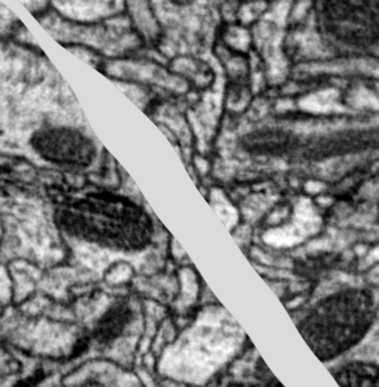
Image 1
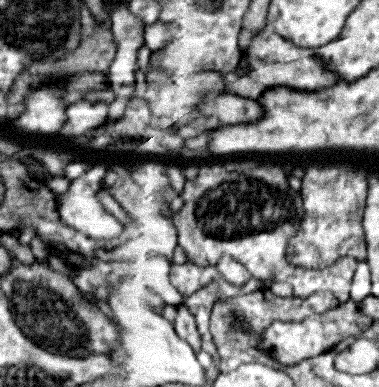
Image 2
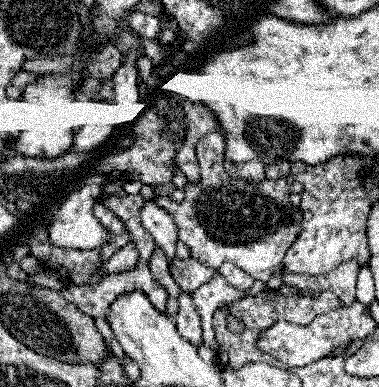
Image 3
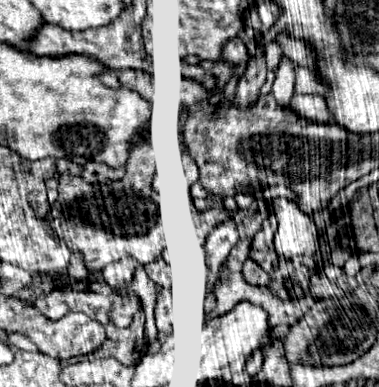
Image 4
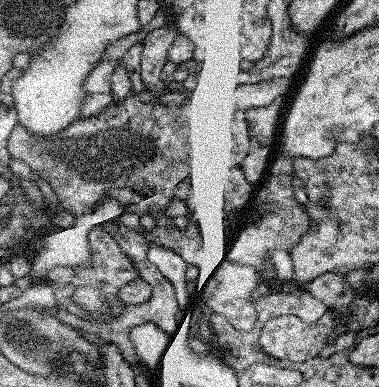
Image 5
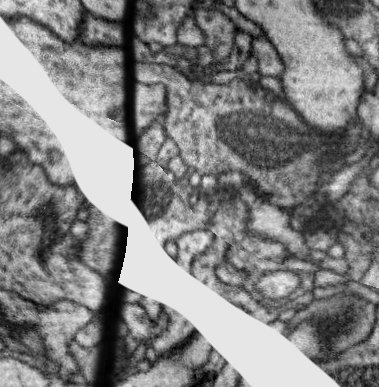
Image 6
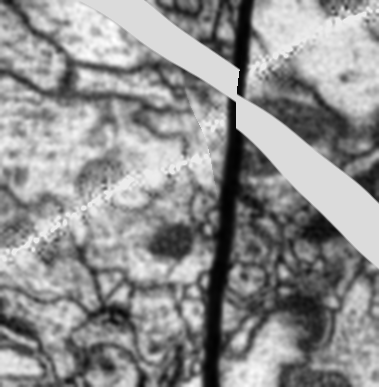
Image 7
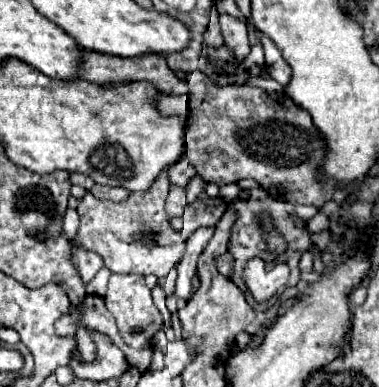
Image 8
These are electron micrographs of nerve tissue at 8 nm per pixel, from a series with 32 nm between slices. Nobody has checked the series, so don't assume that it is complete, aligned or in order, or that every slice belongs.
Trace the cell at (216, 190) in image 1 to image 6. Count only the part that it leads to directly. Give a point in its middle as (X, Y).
(191, 244)

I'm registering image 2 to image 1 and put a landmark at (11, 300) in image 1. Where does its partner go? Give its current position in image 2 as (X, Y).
(349, 299)

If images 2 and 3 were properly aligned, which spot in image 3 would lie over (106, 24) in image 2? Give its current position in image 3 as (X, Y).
(107, 33)

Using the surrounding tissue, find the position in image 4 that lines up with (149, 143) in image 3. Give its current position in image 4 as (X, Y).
(223, 153)

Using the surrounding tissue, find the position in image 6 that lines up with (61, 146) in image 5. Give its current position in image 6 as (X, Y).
(310, 135)

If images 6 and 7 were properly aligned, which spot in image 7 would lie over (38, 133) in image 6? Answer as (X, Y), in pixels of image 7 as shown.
(4, 148)

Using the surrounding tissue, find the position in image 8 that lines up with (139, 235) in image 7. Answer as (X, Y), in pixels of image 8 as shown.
(116, 226)

